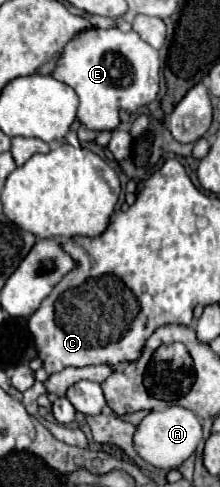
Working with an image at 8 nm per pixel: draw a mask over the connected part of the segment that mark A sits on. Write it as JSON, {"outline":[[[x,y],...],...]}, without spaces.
{"outline":[[[170,406],[166,410],[150,412],[134,432],[134,448],[136,452],[152,466],[172,470],[178,468],[184,460],[188,460],[202,440],[202,426],[200,420],[192,410],[182,406]]]}

